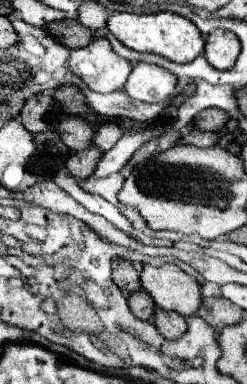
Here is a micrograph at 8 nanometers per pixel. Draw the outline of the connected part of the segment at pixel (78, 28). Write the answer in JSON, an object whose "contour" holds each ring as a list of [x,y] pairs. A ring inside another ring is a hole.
{"contour":[[[53,21],[49,25],[43,27],[47,31],[47,35],[51,35],[53,39],[57,39],[59,43],[63,43],[69,49],[79,49],[85,47],[93,41],[93,35],[87,27],[83,27],[79,21]]]}

